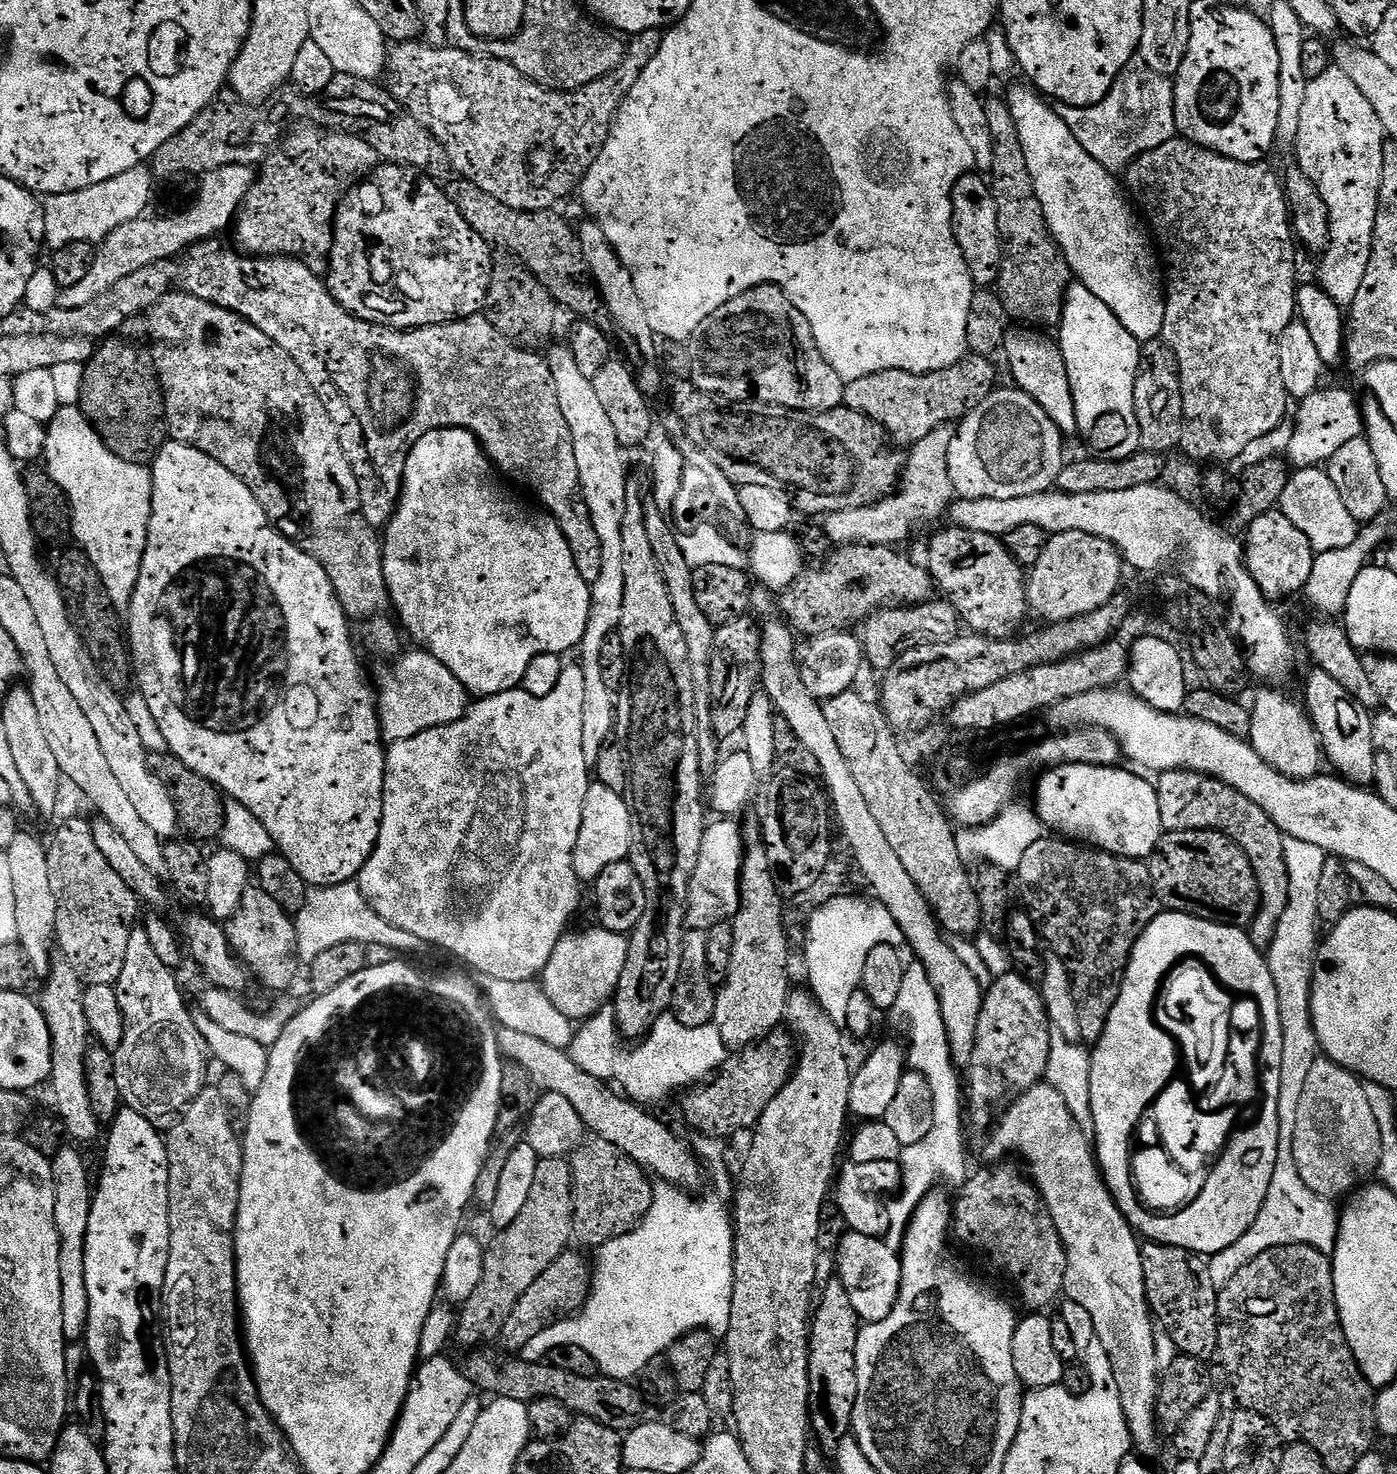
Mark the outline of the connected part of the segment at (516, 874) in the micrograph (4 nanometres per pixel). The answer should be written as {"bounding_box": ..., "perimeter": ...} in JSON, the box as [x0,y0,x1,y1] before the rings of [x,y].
{"bounding_box":[358,662,590,982],"perimeter":[[[568,662],[565,663],[562,670],[562,678],[558,678],[558,686],[554,686],[554,690],[550,690],[550,694],[531,696],[529,692],[513,690],[486,696],[477,699],[469,707],[468,713],[462,718],[458,718],[458,722],[450,722],[446,726],[438,726],[434,730],[426,730],[422,734],[414,734],[414,738],[406,738],[402,742],[394,742],[387,745],[384,758],[384,801],[382,802],[380,833],[378,834],[378,842],[358,877],[362,894],[366,898],[366,902],[370,902],[370,906],[375,912],[382,914],[382,918],[386,918],[386,922],[391,922],[393,926],[398,926],[398,930],[407,930],[410,934],[414,934],[414,938],[422,938],[425,945],[432,947],[433,944],[434,947],[441,948],[442,951],[449,952],[452,956],[457,956],[462,963],[469,964],[474,971],[480,972],[479,975],[481,977],[490,977],[509,982],[522,982],[523,980],[536,980],[543,973],[546,962],[550,962],[550,954],[554,954],[554,946],[558,946],[560,939],[569,931],[570,925],[568,923],[571,922],[572,915],[575,914],[576,907],[580,904],[582,882],[576,877],[576,871],[574,870],[574,846],[578,846],[578,830],[582,830],[582,810],[586,806],[586,790],[590,783],[590,769],[586,766],[586,754],[582,750],[582,702],[586,702],[586,678],[584,677],[584,672],[580,668],[579,663],[572,662],[571,664],[571,662]]]}

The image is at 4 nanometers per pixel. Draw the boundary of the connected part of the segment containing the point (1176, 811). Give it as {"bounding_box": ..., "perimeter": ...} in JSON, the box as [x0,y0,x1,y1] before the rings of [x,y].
{"bounding_box":[1155,770,1290,950],"perimeter":[[[1190,770],[1161,772],[1155,786],[1158,814],[1162,814],[1164,832],[1221,832],[1242,849],[1246,858],[1250,858],[1250,866],[1254,866],[1254,878],[1258,878],[1260,891],[1260,909],[1252,919],[1250,935],[1256,948],[1266,950],[1274,938],[1274,930],[1278,930],[1278,922],[1290,898],[1290,874],[1284,861],[1284,833],[1270,818],[1270,814],[1262,810],[1262,806],[1250,802],[1246,794],[1238,794],[1234,786],[1226,786],[1226,782],[1212,776]]]}

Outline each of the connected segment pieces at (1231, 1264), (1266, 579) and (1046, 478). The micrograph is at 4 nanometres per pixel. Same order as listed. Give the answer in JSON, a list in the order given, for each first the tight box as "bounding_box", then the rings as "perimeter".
[{"bounding_box":[1218,992,1340,1276],"perimeter":[[[1306,992],[1306,996],[1300,1000],[1304,1000],[1304,1016],[1290,1018],[1284,1016],[1284,1012],[1278,1012],[1278,1022],[1282,1022],[1282,1086],[1278,1090],[1280,1137],[1274,1178],[1270,1182],[1266,1202],[1262,1202],[1262,1210],[1258,1218],[1254,1218],[1250,1230],[1246,1230],[1246,1234],[1242,1234],[1234,1246],[1218,1253],[1220,1260],[1228,1260],[1228,1276],[1238,1274],[1238,1270],[1258,1258],[1258,1254],[1266,1254],[1266,1250],[1274,1250],[1278,1246],[1305,1244],[1329,1254],[1336,1249],[1336,1235],[1340,1229],[1337,1205],[1314,1194],[1314,1190],[1302,1182],[1302,1174],[1298,1174],[1298,1162],[1294,1162],[1294,1122],[1298,1122],[1298,1102],[1306,1086],[1306,1077],[1310,1075],[1310,1066],[1314,1066],[1318,1058],[1320,1046],[1312,1021],[1312,992]]]},{"bounding_box":[1244,510,1316,602],"perimeter":[[[1273,510],[1254,518],[1254,522],[1246,529],[1248,544],[1244,548],[1244,562],[1248,565],[1254,582],[1258,584],[1264,597],[1279,602],[1283,596],[1303,593],[1304,584],[1310,578],[1310,570],[1314,566],[1316,556],[1310,546],[1310,538],[1286,518],[1286,514]]]},{"bounding_box":[948,387,1065,499],"perimeter":[[[997,387],[955,425],[948,462],[959,499],[1026,498],[1026,494],[1049,491],[1064,468],[1065,435],[1030,394],[1007,387]]]}]

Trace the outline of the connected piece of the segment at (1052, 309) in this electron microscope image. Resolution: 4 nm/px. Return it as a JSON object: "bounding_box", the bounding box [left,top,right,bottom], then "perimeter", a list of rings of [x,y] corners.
{"bounding_box":[984,98,1074,330],"perimeter":[[[988,98],[984,100],[984,106],[994,150],[990,187],[998,206],[1000,243],[1004,245],[998,295],[1006,314],[1013,321],[1037,330],[1052,330],[1059,325],[1064,313],[1064,295],[1074,280],[1072,269],[1068,267],[1042,214],[1042,206],[1038,202],[1034,182],[1026,166],[1026,154],[1022,154],[1022,142],[1018,142],[1014,114],[1010,114],[1007,99]]]}

